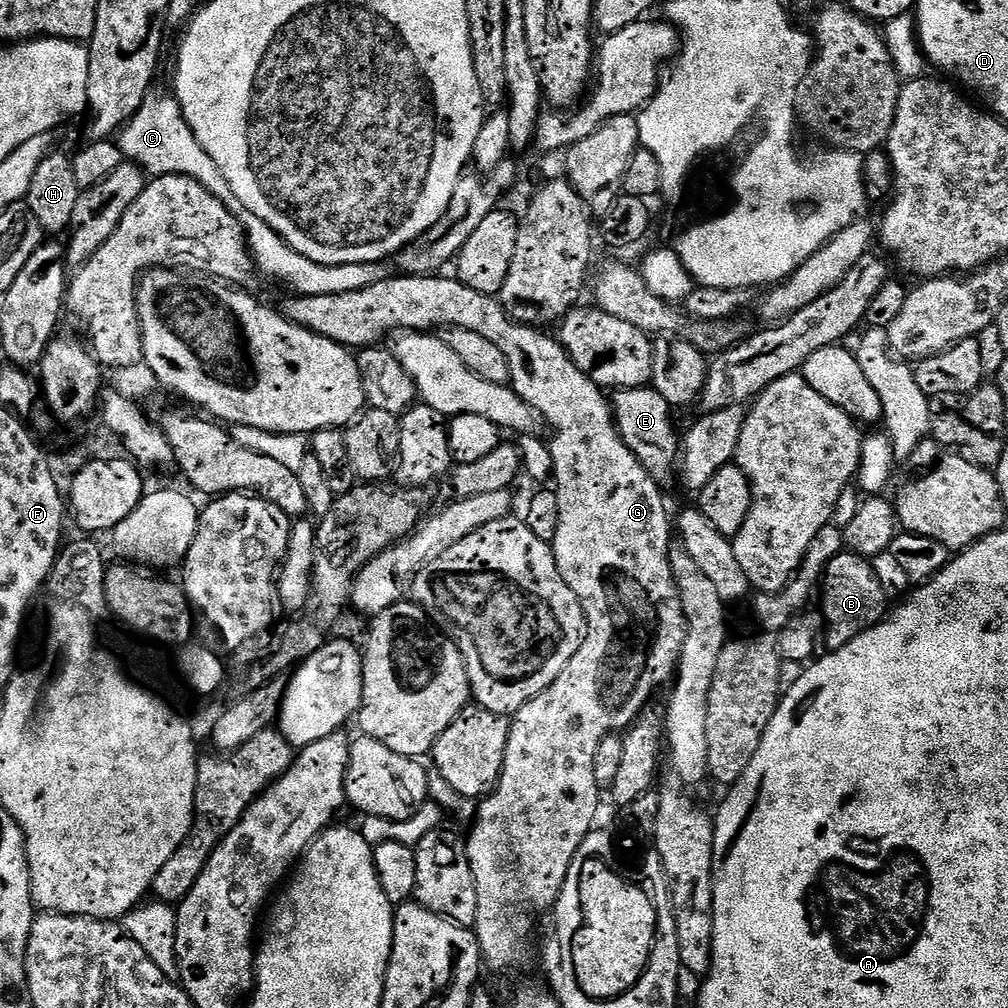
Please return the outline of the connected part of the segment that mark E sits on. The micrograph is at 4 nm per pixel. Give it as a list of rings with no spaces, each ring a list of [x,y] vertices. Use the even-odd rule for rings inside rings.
[[[651,386],[619,389],[611,397],[610,403],[620,437],[626,442],[626,446],[630,446],[638,462],[646,466],[646,470],[656,479],[657,484],[667,486],[672,479],[675,481],[678,476],[682,440],[678,432],[676,436],[676,428],[672,425],[672,415],[674,415],[672,405]]]

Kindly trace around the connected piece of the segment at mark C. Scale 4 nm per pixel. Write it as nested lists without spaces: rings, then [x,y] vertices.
[[[153,90],[142,102],[142,106],[130,118],[127,124],[118,133],[118,143],[125,161],[131,162],[143,168],[149,177],[157,176],[189,176],[198,183],[206,186],[210,194],[214,194],[227,204],[231,212],[239,214],[240,224],[244,227],[244,233],[248,237],[248,247],[252,253],[257,267],[264,271],[273,272],[280,280],[285,280],[288,284],[293,284],[297,293],[305,296],[321,296],[322,294],[334,294],[335,292],[349,292],[370,286],[379,280],[387,280],[390,269],[387,263],[379,264],[339,264],[330,266],[329,264],[316,264],[310,258],[298,254],[295,248],[290,247],[275,230],[262,218],[244,211],[242,202],[235,198],[234,190],[226,182],[222,170],[218,170],[218,162],[202,150],[202,142],[194,130],[186,122],[182,114],[180,104],[175,95],[159,90]]]

